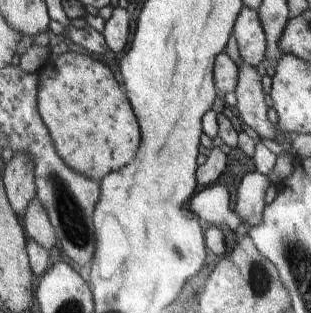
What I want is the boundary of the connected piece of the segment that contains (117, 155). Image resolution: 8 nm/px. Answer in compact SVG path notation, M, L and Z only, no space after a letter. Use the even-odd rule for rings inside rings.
M50 53L36 75L38 113L56 153L70 169L98 185L104 175L112 175L132 161L140 143L136 119L108 67L80 53Z

